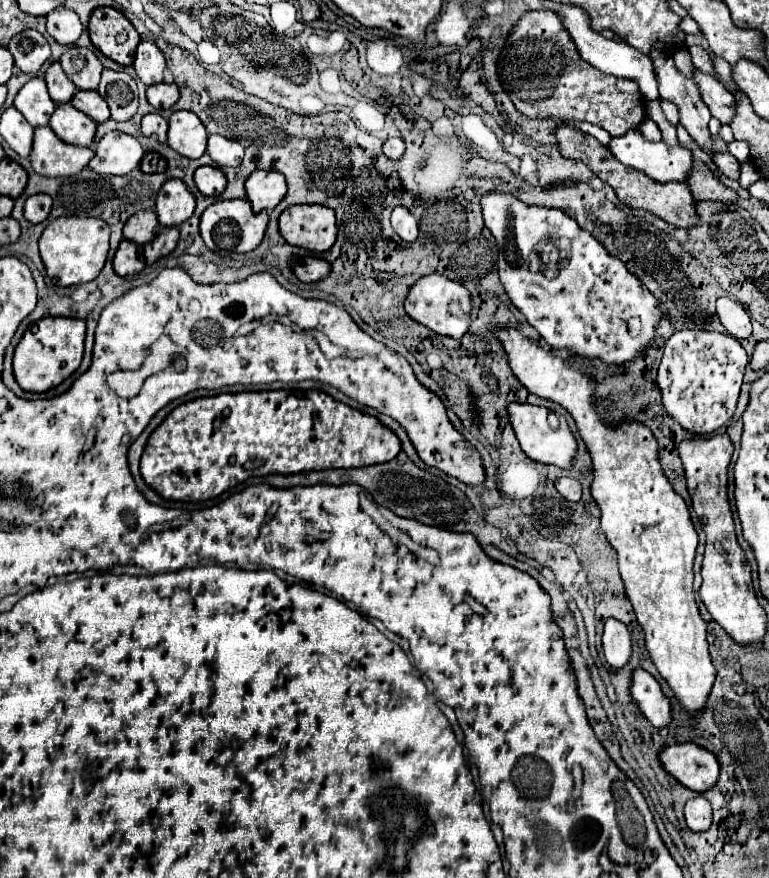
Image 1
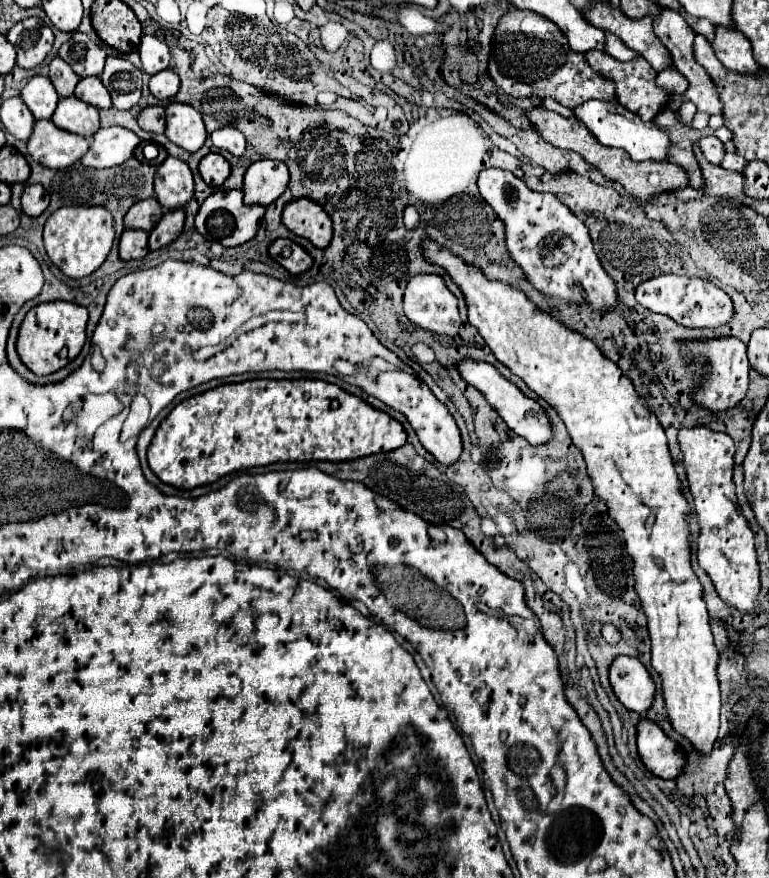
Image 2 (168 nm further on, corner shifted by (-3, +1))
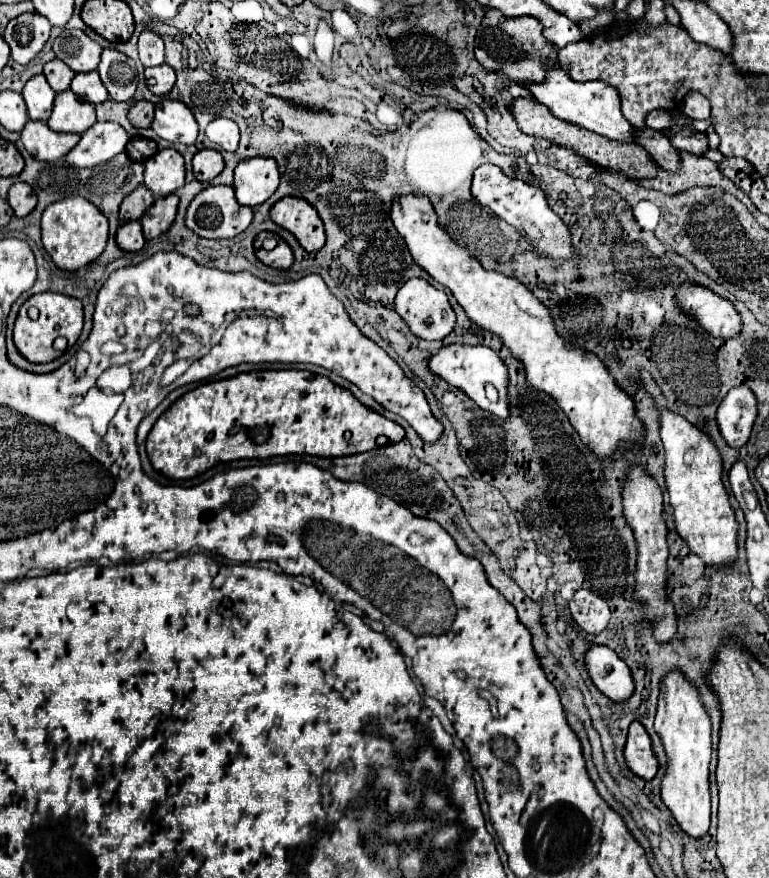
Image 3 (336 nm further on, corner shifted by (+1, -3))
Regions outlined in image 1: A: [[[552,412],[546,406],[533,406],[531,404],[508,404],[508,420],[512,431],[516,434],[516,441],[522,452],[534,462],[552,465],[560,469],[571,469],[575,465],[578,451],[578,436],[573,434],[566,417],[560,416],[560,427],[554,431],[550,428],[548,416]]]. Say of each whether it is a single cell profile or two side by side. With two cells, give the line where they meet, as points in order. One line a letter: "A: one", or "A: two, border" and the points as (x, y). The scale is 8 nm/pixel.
A: one

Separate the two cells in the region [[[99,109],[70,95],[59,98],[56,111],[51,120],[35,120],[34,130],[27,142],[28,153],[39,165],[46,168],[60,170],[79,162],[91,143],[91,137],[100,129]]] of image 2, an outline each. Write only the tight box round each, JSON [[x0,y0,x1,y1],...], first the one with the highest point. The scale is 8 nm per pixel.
[[52,95,100,140],[27,120,91,170]]

